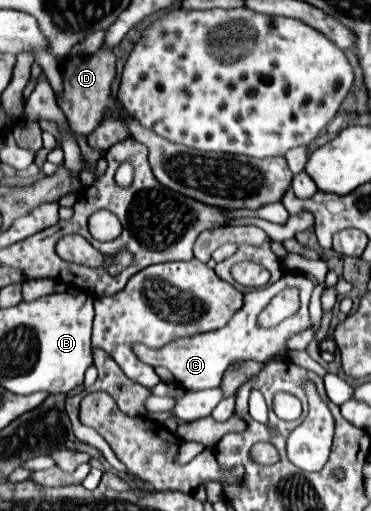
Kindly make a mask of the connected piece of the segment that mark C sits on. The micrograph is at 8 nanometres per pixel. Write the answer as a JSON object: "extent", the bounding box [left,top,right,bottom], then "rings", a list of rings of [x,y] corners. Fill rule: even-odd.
{"extent":[132,272,316,390],"rings":[[[284,272],[282,278],[266,288],[258,288],[252,290],[244,296],[244,308],[240,308],[240,312],[236,312],[236,316],[220,330],[212,330],[206,334],[196,334],[196,336],[188,336],[188,338],[178,338],[168,342],[162,348],[148,348],[144,344],[134,344],[132,350],[136,354],[136,358],[140,362],[146,362],[150,366],[164,366],[172,372],[172,376],[176,378],[176,382],[184,388],[184,390],[208,390],[208,388],[218,388],[222,382],[222,376],[226,372],[226,368],[232,364],[232,360],[242,358],[242,360],[266,360],[270,356],[274,356],[276,352],[284,350],[284,340],[288,336],[294,336],[296,332],[302,332],[310,326],[310,316],[308,316],[308,302],[312,296],[312,290],[316,286],[316,280],[308,278],[306,274],[300,272]],[[284,288],[298,288],[300,292],[300,308],[294,316],[282,320],[280,324],[272,326],[272,328],[262,328],[258,324],[258,316],[260,312],[266,308],[266,302],[270,302],[278,292],[282,292]]]}

